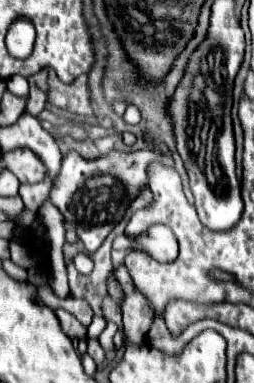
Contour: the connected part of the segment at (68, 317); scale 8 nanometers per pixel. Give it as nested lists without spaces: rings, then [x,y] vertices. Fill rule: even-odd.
[[[59,308],[59,310],[57,310],[57,318],[59,318],[59,322],[61,322],[63,332],[65,332],[71,340],[85,340],[85,338],[87,338],[87,328],[81,326],[81,322],[77,322],[77,320],[73,318],[73,314],[69,314],[69,312],[65,312],[63,308]]]

